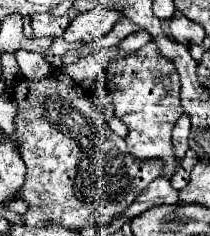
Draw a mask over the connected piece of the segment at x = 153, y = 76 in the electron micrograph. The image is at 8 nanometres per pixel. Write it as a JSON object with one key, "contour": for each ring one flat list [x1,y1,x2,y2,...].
{"contour":[[146,44,136,52,114,58,110,62,110,68,102,76,112,96,114,114,128,128,128,136,124,138,128,152,142,162,162,160,162,176,166,180,172,180,172,176,180,168,180,162,172,148,172,128,182,114,180,79,174,64,158,56,154,44]]}

